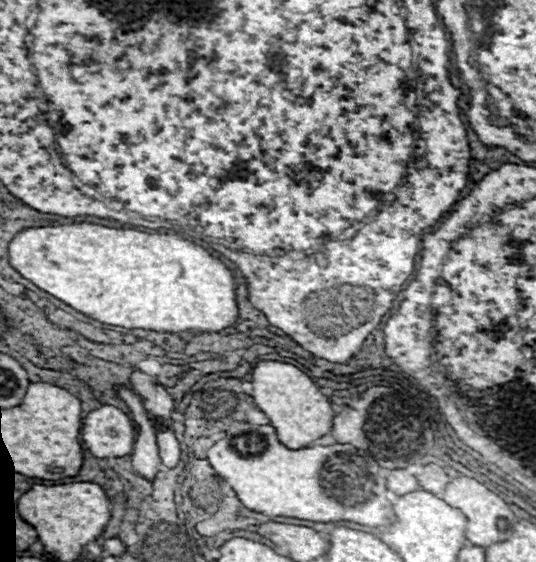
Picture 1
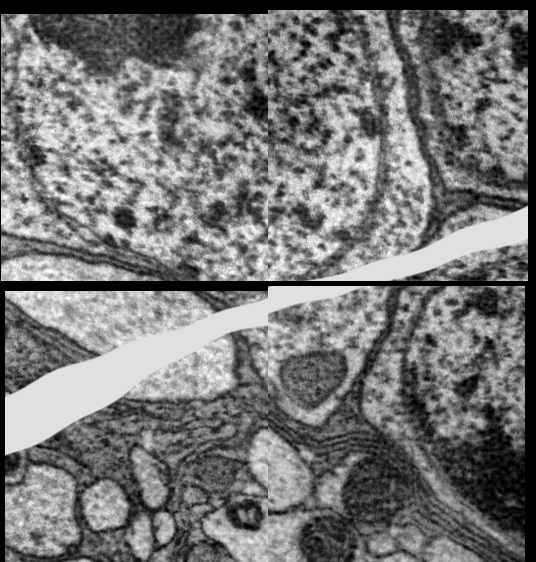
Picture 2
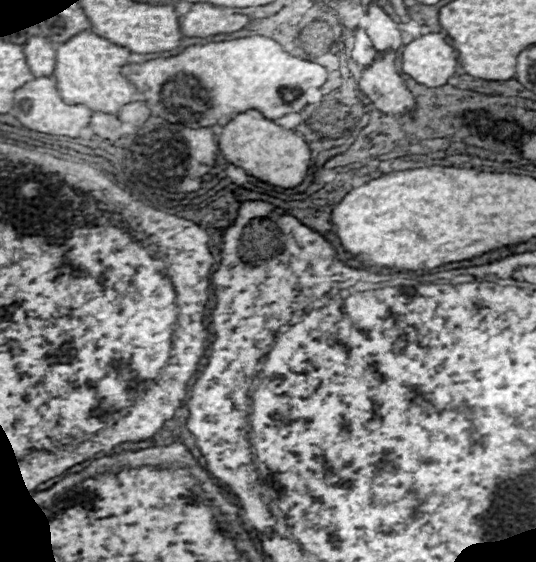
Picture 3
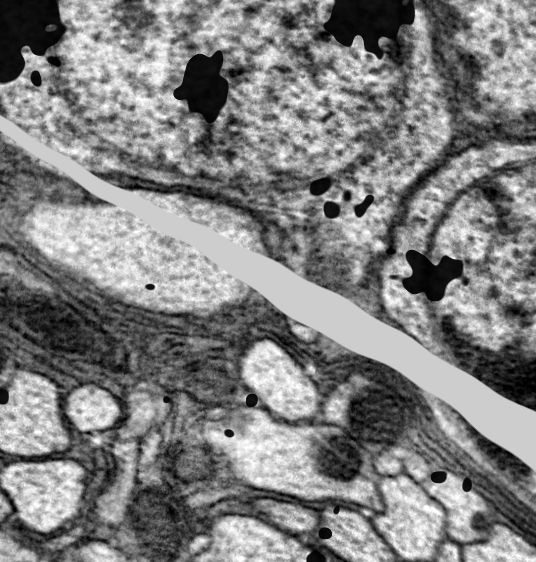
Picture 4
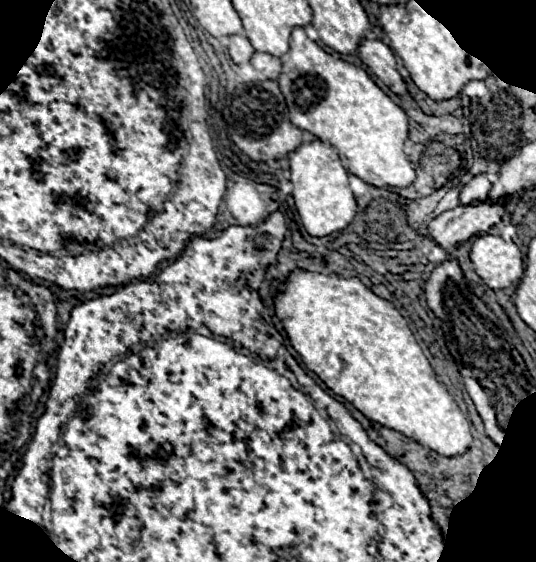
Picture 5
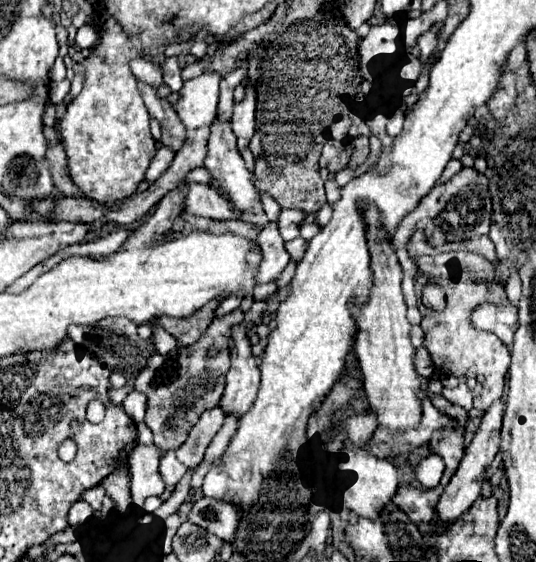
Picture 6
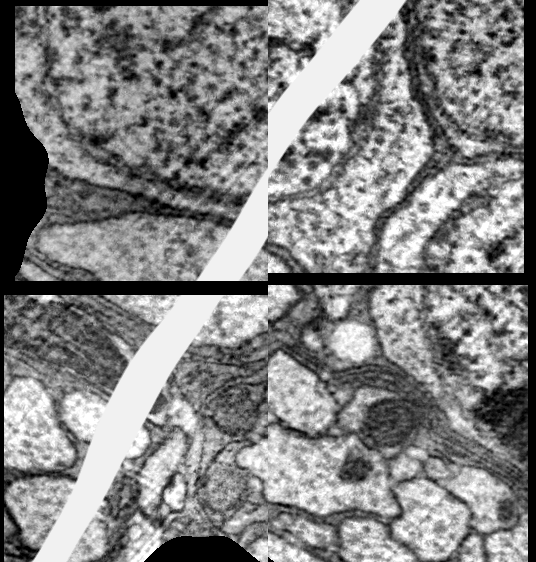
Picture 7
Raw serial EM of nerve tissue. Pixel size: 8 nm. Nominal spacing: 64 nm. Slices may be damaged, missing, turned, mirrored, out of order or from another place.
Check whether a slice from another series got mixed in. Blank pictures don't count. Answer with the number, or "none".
6

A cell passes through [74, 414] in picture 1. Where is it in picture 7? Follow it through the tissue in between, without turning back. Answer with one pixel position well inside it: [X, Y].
[23, 431]

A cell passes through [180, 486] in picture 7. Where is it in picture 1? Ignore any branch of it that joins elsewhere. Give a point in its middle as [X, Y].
[169, 451]

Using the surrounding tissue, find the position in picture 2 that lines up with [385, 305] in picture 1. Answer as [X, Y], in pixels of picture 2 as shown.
[362, 367]

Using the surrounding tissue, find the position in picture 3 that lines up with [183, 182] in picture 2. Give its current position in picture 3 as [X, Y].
[439, 367]

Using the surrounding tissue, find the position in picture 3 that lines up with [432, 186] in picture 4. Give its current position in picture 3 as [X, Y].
[194, 360]

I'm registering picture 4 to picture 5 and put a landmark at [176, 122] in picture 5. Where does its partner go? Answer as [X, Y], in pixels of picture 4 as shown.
[455, 344]

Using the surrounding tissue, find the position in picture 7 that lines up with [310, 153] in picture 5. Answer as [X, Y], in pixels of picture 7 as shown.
[319, 417]

